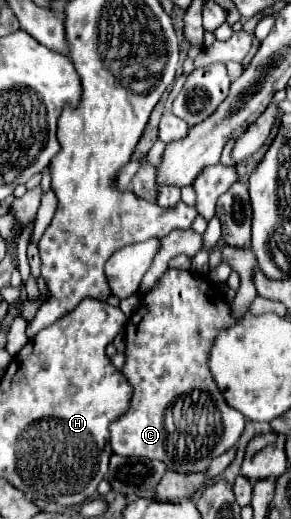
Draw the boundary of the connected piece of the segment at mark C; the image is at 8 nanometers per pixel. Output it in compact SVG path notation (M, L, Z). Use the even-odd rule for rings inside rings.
M167 270L167 274L163 274L163 278L157 282L157 286L147 292L139 304L139 308L131 314L127 326L125 326L125 342L127 342L127 348L125 348L125 354L127 354L127 364L125 368L121 370L127 380L131 382L133 386L133 398L131 398L131 408L127 412L127 416L123 416L123 420L117 420L115 424L111 424L111 448L115 454L119 456L143 456L143 458L157 458L157 460L163 460L171 470L175 472L185 472L185 474L191 474L191 472L205 472L211 464L213 458L217 458L219 454L223 454L227 448L235 446L239 436L243 434L243 428L245 428L245 418L241 416L241 412L237 412L235 408L231 408L219 386L215 384L213 376L211 376L211 370L209 370L209 348L215 340L215 336L219 336L223 330L231 328L237 324L237 318L231 314L231 306L225 302L223 294L217 290L217 286L213 282L209 282L205 276L195 276L187 270Z

